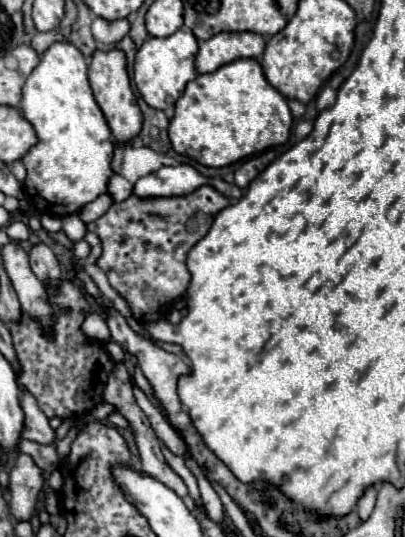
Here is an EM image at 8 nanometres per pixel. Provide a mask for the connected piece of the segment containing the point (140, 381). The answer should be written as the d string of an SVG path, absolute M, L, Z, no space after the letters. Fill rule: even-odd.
M136 368L136 372L134 372L134 382L136 382L136 386L148 396L148 400L166 416L166 410L164 410L164 406L158 402L158 398L154 398L154 390L152 390L152 386L150 386L150 382L146 380L146 376L140 372L140 368Z

